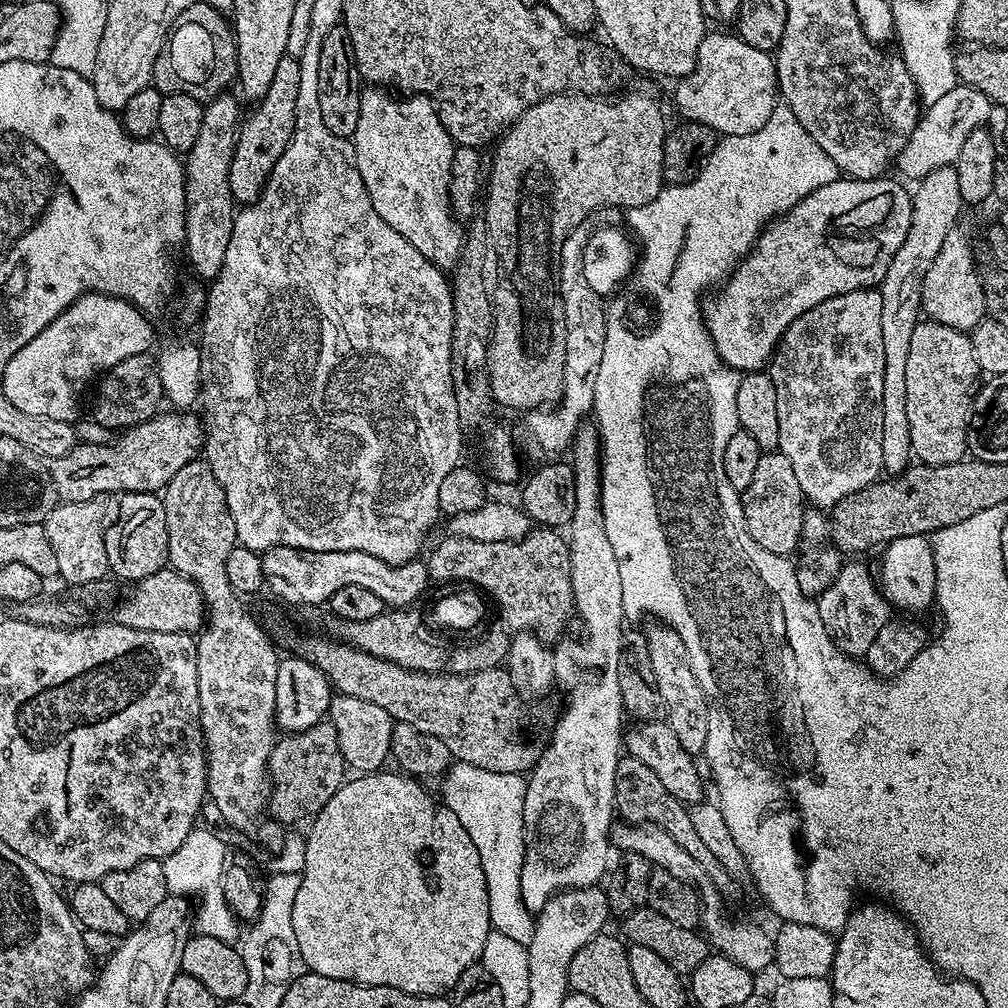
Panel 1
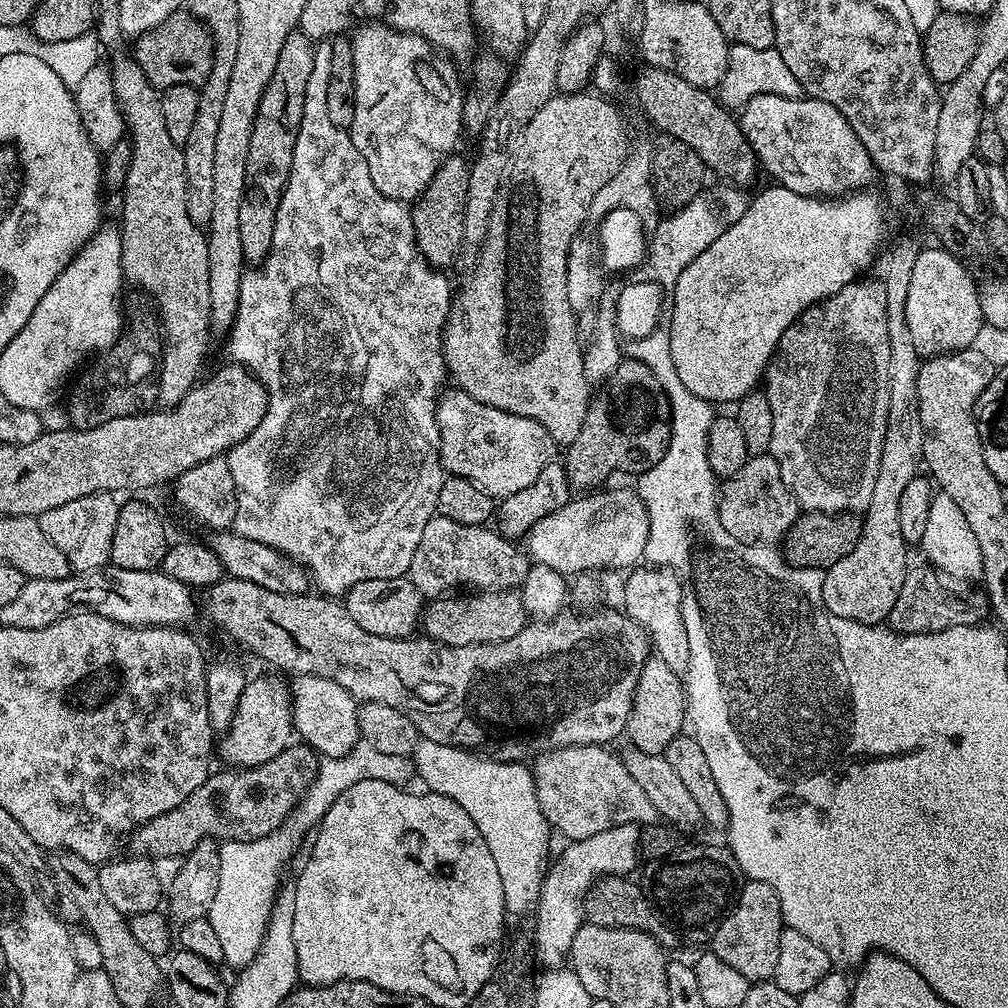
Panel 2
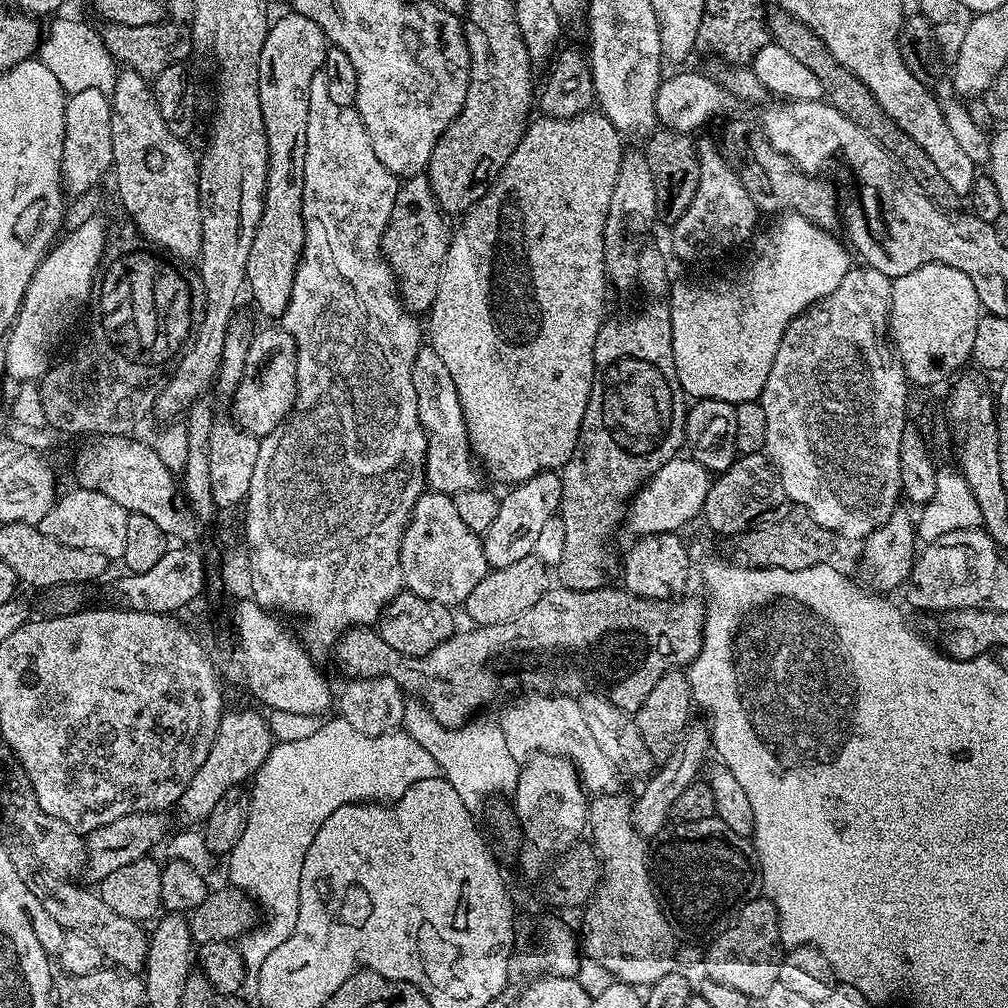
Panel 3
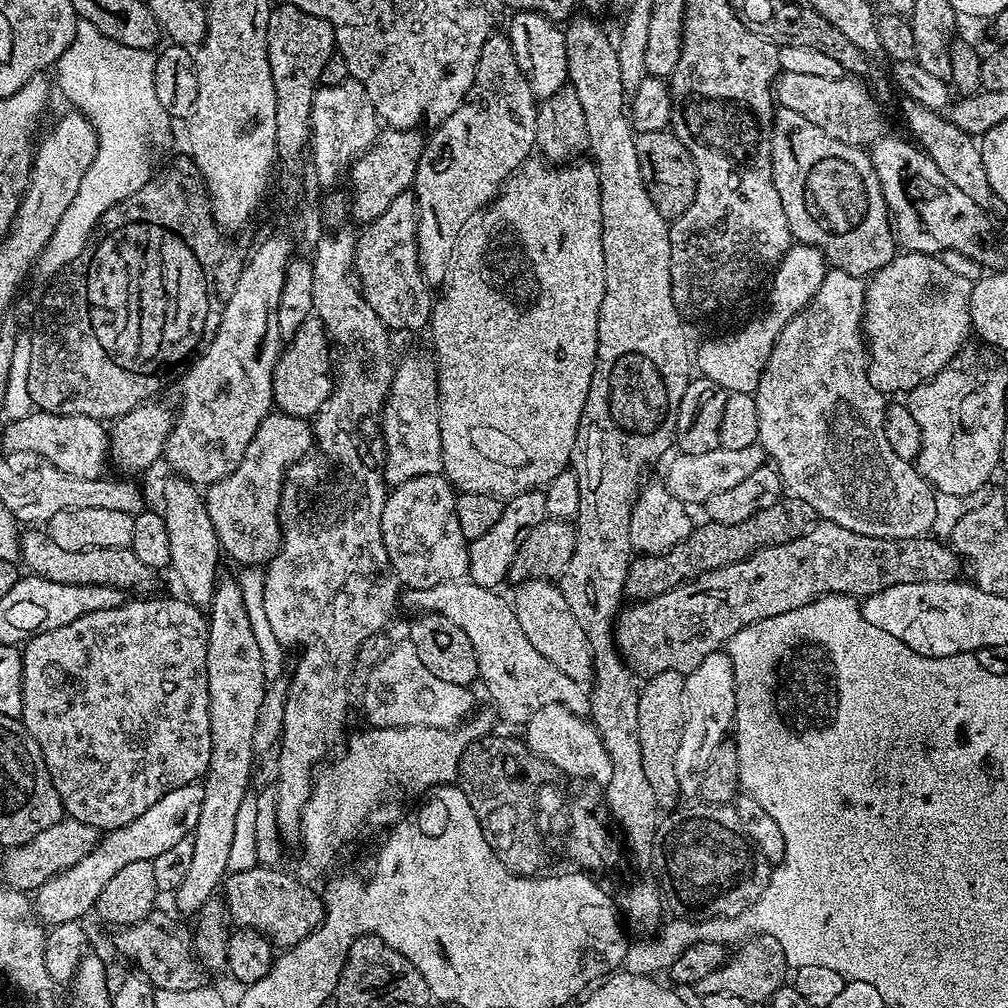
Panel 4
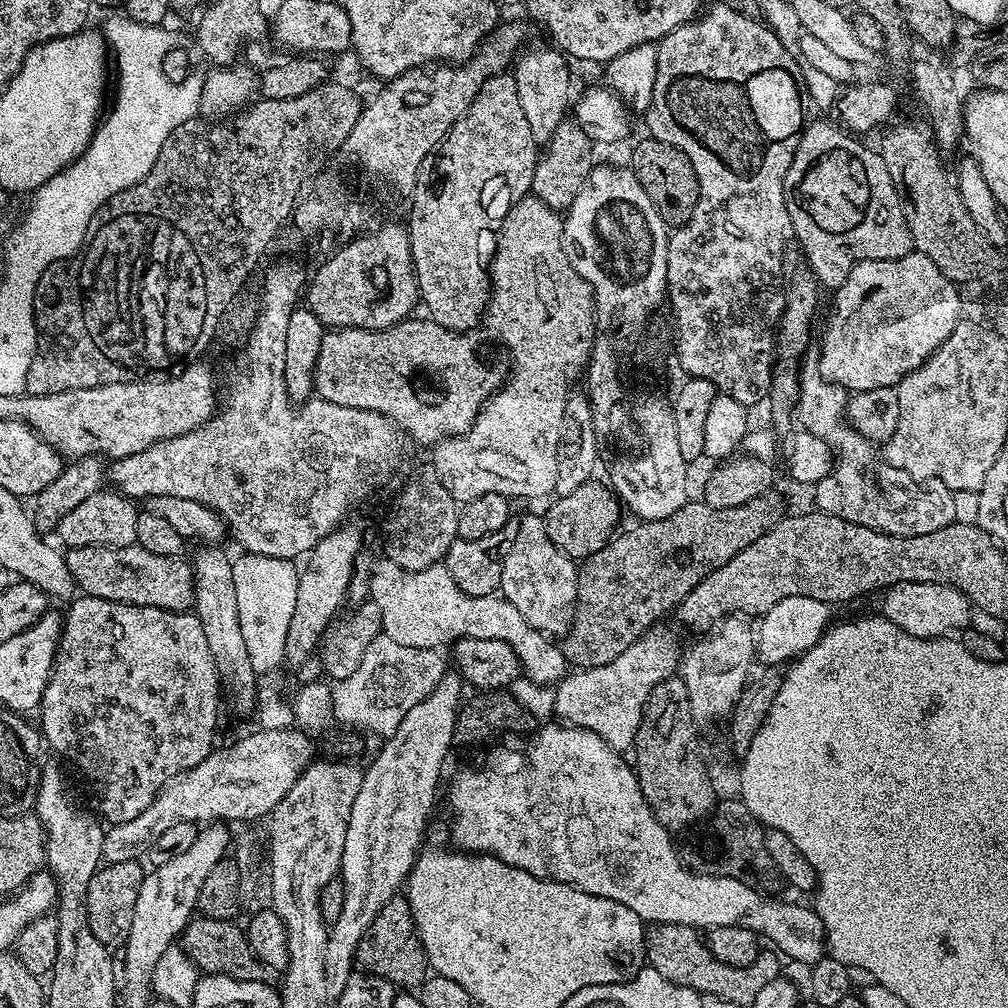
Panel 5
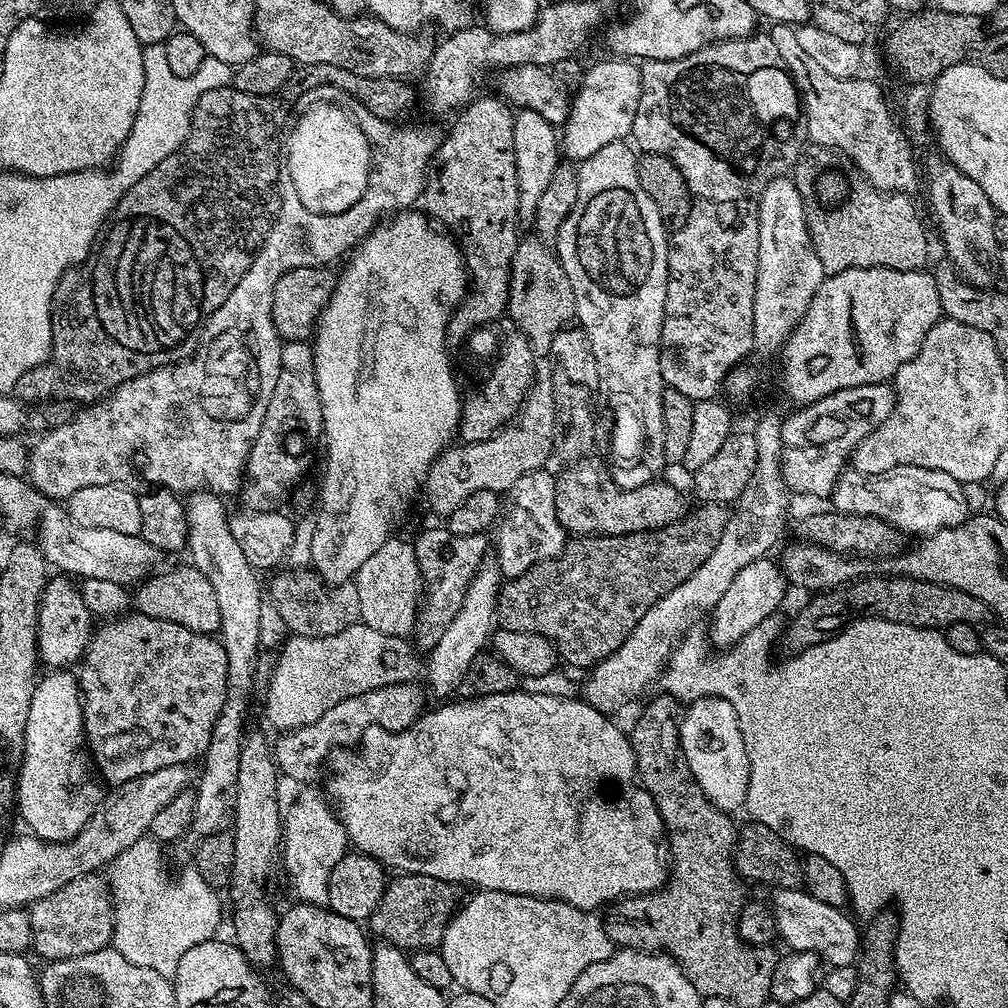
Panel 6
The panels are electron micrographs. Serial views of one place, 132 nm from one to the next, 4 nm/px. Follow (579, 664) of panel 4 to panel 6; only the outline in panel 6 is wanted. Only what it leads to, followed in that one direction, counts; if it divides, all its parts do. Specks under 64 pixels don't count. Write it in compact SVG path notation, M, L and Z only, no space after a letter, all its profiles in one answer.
M539 468L538 470L534 470L533 472L527 472L526 474L522 474L522 478L518 478L518 482L514 482L514 486L511 490L507 493L506 496L506 507L503 509L502 512L502 519L499 521L498 529L500 528L500 533L497 534L496 540L494 536L494 552L496 548L496 554L498 558L496 558L498 567L500 569L500 575L504 578L515 578L521 576L522 574L526 574L526 570L530 570L535 564L542 563L543 560L552 560L556 556L559 556L561 552L564 550L564 545L566 543L566 530L560 524L560 519L558 518L558 514L556 513L556 486L558 480L557 477L554 475L551 476L548 473L548 470L544 468Z

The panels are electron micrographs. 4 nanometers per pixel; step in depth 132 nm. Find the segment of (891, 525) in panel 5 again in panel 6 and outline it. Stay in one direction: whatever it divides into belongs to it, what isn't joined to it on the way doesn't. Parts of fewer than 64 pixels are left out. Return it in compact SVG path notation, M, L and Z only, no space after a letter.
M902 466L870 475L855 470L845 471L831 492L830 502L835 511L845 512L848 516L873 516L876 520L884 520L902 532L920 532L919 534L931 534L943 528L954 528L963 524L970 515L963 484L950 478L950 474L942 474L942 470L926 470L918 466Z

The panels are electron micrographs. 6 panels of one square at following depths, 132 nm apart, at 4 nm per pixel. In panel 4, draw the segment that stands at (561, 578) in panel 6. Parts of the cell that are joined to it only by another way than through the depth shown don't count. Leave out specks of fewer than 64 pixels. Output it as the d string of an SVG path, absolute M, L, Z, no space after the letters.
M791 494L781 495L780 500L774 502L774 506L758 510L758 514L754 514L754 518L746 518L746 522L704 522L701 528L700 525L693 527L691 534L670 550L660 552L656 556L637 555L628 566L624 582L625 597L639 602L654 598L658 594L666 594L666 590L674 590L686 580L692 580L710 570L718 570L722 566L730 566L766 546L790 542L812 527L813 523L814 513L810 505Z

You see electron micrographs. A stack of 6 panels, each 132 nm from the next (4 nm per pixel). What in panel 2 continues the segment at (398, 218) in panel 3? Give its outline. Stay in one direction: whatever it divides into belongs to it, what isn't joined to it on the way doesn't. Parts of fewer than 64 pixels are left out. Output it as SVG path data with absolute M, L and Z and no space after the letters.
M453 154L438 166L434 178L420 195L420 199L411 205L414 222L414 238L426 262L437 270L448 270L456 263L456 255L462 242L462 214L466 210L466 186L470 164L460 154Z

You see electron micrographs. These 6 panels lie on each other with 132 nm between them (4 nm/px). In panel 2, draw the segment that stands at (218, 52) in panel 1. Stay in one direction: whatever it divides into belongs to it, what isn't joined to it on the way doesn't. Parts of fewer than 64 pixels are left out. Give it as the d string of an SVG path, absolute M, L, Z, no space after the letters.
M187 10L170 14L166 22L135 37L134 44L136 44L134 55L138 66L142 66L146 78L150 78L150 82L157 90L186 84L202 85L212 69L210 34L205 30L200 19Z

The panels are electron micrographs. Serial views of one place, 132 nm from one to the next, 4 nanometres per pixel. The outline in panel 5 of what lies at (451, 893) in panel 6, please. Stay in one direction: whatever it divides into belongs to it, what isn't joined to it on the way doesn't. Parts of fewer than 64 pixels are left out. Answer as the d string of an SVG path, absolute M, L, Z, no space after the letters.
M396 894L380 910L370 926L366 929L357 946L356 957L359 967L365 973L380 976L400 990L416 990L425 976L429 975L428 959L416 933L416 923L412 920L412 911L407 899Z

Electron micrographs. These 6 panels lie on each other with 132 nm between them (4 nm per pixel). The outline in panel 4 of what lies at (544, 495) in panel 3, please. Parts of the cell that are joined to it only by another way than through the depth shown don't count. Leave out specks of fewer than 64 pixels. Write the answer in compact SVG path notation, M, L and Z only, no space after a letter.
M533 490L511 497L504 505L502 518L498 518L498 523L486 530L482 538L469 543L467 579L483 588L499 589L499 584L508 580L508 571L518 554L518 546L526 542L526 534L530 534L530 530L534 530L534 526L538 526L546 517L546 498L543 491Z

